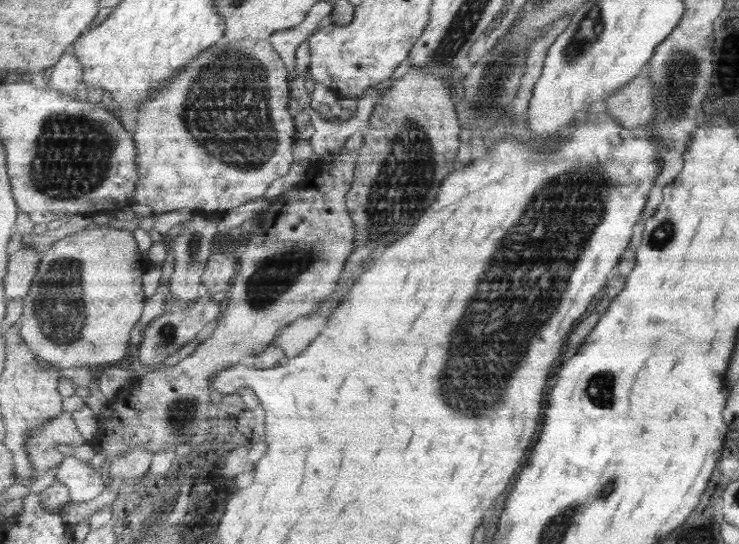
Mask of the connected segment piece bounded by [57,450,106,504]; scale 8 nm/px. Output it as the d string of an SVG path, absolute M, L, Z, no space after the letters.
M68 450L68 457L57 470L57 476L66 486L70 487L72 502L92 502L102 496L106 490L104 478L100 470L93 468L91 463L84 463Z

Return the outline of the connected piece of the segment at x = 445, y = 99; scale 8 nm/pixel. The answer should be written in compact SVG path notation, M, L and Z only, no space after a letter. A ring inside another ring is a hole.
M426 68L410 69L404 77L392 82L382 100L378 102L376 111L371 116L370 126L365 131L364 145L359 150L356 180L348 198L349 211L357 221L357 248L370 246L376 252L378 248L390 246L388 242L396 242L402 236L410 234L410 230L394 230L394 228L410 228L418 224L418 220L424 216L422 212L426 212L438 200L444 180L456 168L454 164L460 152L460 145L465 144L460 141L463 126L457 111L452 84L446 83L446 78L438 77Z

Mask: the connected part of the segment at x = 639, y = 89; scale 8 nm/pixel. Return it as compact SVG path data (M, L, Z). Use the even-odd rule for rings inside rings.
M641 73L611 94L603 108L624 128L639 128L651 122L655 106L653 82Z

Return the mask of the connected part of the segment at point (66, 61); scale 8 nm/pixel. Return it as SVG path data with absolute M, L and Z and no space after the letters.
M66 54L60 64L53 70L54 74L48 84L51 88L58 88L61 92L78 96L78 86L85 81L84 65L80 63L78 55Z

